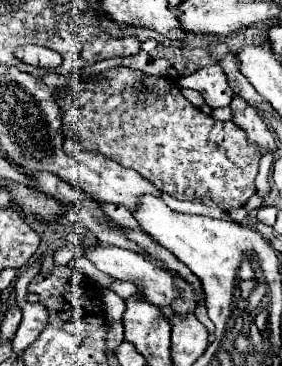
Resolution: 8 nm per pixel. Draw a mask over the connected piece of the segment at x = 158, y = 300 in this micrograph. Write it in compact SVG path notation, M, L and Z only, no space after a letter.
M66 245L62 249L58 249L54 253L54 263L58 265L66 265L68 261L72 261L78 255L86 255L102 273L114 277L114 279L124 279L124 281L132 281L138 287L142 287L142 291L146 293L146 299L150 303L156 303L160 307L170 307L176 299L176 295L180 295L180 289L174 285L174 279L160 267L152 265L150 261L146 261L142 255L128 251L128 249L120 249L114 245L96 245L96 247L76 247L76 245Z

